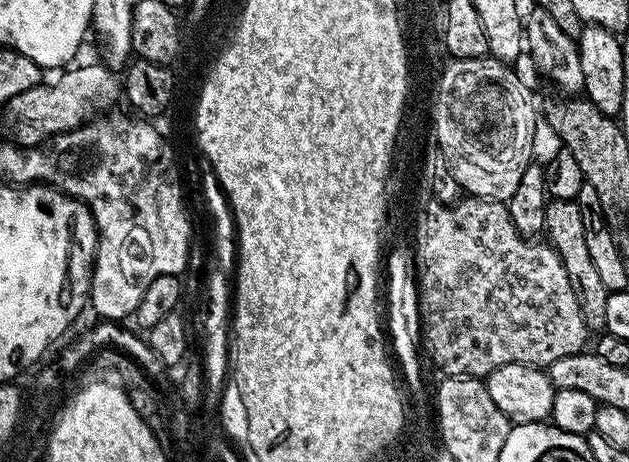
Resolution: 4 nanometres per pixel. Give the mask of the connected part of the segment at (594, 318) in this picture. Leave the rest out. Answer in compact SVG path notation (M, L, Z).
M550 200L545 208L545 214L544 231L549 234L548 243L557 251L567 270L567 278L571 282L571 290L575 290L575 302L579 302L583 322L589 327L590 333L604 333L607 322L607 298L610 292L607 286L603 286L599 273L591 262L591 253L587 250L587 230L583 230L583 210L579 210L576 200Z

